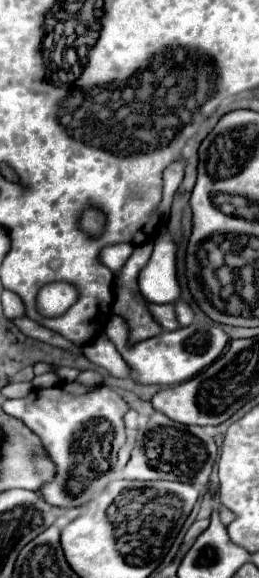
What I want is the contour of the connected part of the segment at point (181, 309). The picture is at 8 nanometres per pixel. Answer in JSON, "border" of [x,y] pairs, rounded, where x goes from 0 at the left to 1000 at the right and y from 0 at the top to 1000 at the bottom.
{"border":[[[687,521],[680,524],[680,545],[687,545],[687,555],[695,555],[703,566],[734,562],[741,552],[749,552],[749,538],[741,538],[741,531],[718,521]]]}

